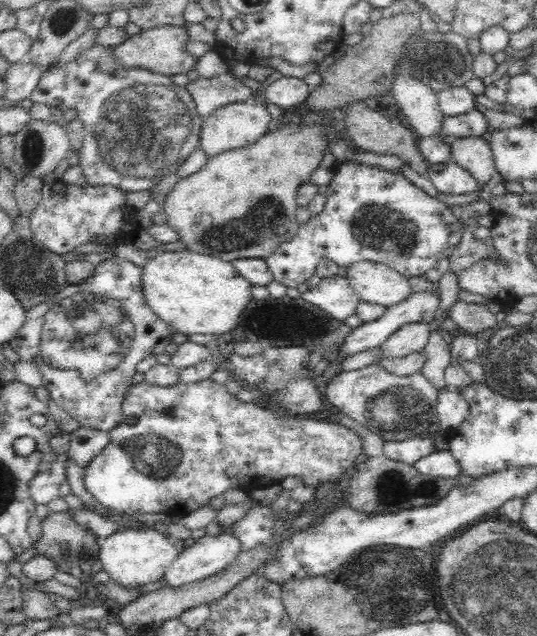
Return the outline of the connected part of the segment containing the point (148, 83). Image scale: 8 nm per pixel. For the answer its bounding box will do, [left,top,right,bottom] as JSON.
[29,45,202,192]

